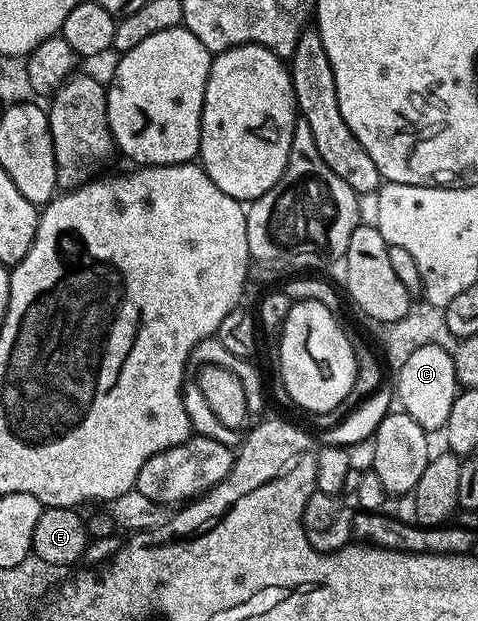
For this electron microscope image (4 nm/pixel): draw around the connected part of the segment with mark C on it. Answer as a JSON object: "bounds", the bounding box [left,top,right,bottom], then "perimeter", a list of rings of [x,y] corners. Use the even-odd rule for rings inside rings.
{"bounds":[395,342,459,432],"perimeter":[[[432,342],[415,348],[407,360],[403,360],[396,367],[397,386],[395,385],[395,398],[401,406],[400,409],[415,424],[419,424],[427,432],[444,431],[447,416],[451,416],[451,404],[455,404],[459,393],[459,383],[452,353],[444,345]]]}

